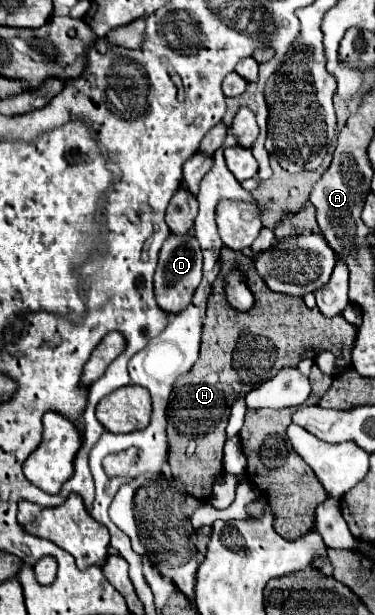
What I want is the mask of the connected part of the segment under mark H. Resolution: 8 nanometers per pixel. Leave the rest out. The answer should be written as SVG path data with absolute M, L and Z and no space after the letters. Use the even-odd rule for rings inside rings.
M222 247L220 251L220 275L216 277L216 281L212 283L210 289L210 297L206 303L206 317L202 321L202 347L200 347L200 359L194 363L194 367L182 375L172 389L170 395L170 403L168 403L168 427L166 427L166 437L168 437L168 463L172 467L172 475L174 479L182 481L186 485L186 489L192 493L192 497L198 497L200 501L208 501L210 499L210 487L214 483L214 477L218 477L218 473L222 473L222 447L226 443L226 417L230 413L230 405L232 401L236 401L238 397L244 397L250 389L256 389L258 385L262 385L262 381L268 381L270 377L274 377L274 373L278 373L278 369L282 367L296 367L302 359L310 357L318 357L318 353L322 351L330 351L338 357L338 373L350 367L350 345L354 343L354 333L356 329L344 321L342 315L328 319L322 317L322 313L318 309L308 309L304 305L302 299L298 297L288 297L288 295L280 295L274 293L266 287L266 283L258 277L256 267L252 263L250 257L246 257L244 253L234 253L232 249ZM236 267L242 267L244 275L246 275L246 285L250 287L250 291L254 293L254 307L244 311L236 311L234 307L228 305L226 295L224 295L224 287L222 281L224 277Z

